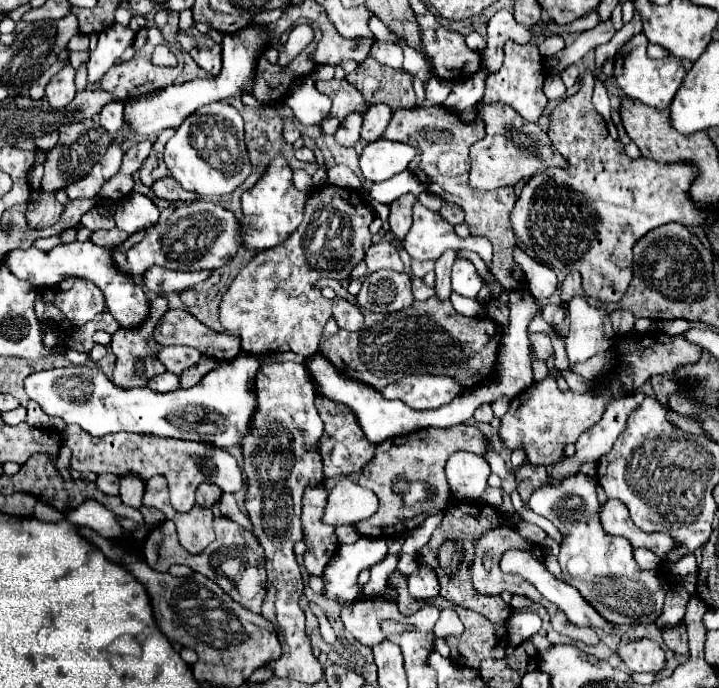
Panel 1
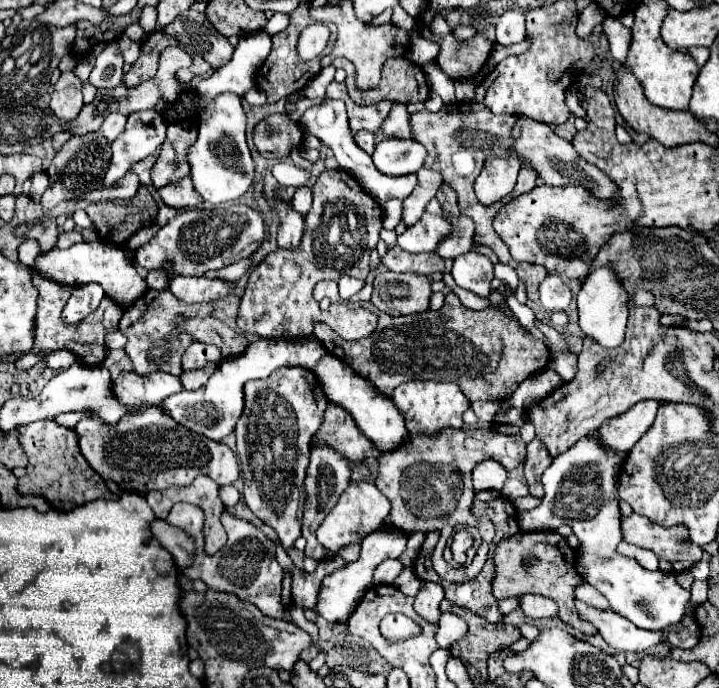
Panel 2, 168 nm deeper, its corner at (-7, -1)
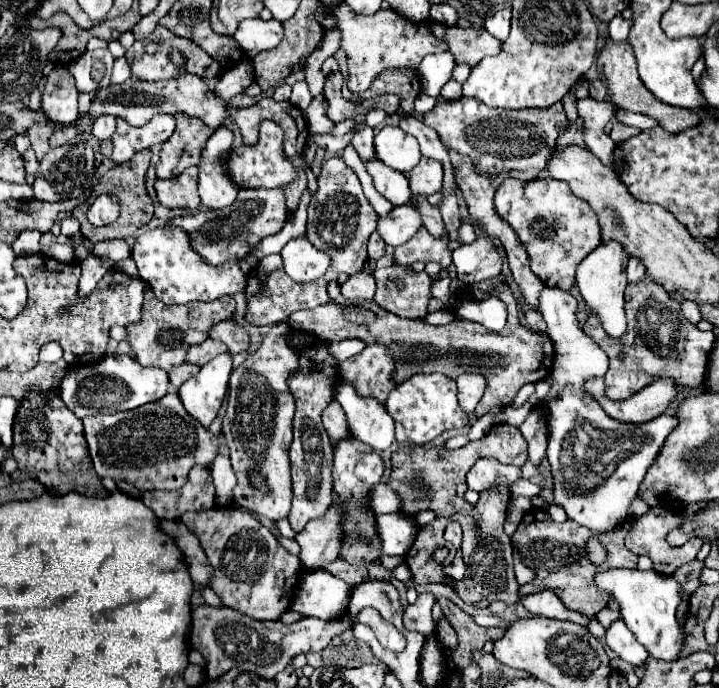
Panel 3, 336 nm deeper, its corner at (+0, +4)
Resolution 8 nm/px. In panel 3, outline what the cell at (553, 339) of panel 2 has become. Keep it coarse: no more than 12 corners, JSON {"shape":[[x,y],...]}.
{"shape":[[603,378],[585,389],[609,417],[645,423],[677,395],[671,379],[653,381],[625,401],[605,397]]}

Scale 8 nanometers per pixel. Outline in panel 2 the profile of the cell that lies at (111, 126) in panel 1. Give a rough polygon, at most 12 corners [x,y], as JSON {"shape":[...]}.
{"shape":[[114,112],[102,122],[102,134],[114,142],[124,132],[126,116]]}

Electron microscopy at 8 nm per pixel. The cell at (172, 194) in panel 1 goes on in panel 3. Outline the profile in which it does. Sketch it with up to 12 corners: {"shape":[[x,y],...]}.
{"shape":[[197,167],[173,179],[157,179],[159,203],[197,209]]}

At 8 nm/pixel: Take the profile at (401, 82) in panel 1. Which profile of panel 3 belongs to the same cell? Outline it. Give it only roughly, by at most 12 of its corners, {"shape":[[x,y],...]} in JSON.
{"shape":[[383,71],[359,97],[397,95],[411,115],[421,93],[417,71]]}

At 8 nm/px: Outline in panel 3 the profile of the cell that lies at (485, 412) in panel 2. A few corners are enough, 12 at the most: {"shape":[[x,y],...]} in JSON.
{"shape":[[465,373],[457,379],[459,405],[473,413],[485,391],[485,377]]}

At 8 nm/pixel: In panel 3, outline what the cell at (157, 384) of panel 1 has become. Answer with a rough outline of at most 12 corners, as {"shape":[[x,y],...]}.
{"shape":[[105,355],[65,377],[61,399],[79,419],[157,401],[163,369]]}

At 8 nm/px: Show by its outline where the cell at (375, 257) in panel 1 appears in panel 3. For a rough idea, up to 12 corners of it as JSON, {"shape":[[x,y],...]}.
{"shape":[[425,227],[397,247],[397,265],[435,261],[451,265],[447,239],[433,239]]}

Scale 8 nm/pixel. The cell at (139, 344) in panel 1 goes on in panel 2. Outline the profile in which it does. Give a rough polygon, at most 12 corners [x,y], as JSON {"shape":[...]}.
{"shape":[[152,290],[120,320],[136,374],[180,376],[194,338],[186,318],[212,304],[182,304]]}

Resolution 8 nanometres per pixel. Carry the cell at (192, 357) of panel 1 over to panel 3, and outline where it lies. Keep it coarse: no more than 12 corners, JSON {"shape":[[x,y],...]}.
{"shape":[[207,339],[187,351],[187,361],[203,367],[227,353],[221,341]]}

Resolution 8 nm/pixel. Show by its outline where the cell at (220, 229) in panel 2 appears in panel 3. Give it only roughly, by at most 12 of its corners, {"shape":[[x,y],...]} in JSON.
{"shape":[[283,189],[241,191],[233,205],[167,225],[217,267],[241,261],[289,213]]}

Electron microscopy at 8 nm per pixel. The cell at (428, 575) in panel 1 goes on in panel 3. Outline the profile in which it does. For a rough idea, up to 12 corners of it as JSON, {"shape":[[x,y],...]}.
{"shape":[[421,593],[405,609],[409,631],[433,633],[433,593]]}

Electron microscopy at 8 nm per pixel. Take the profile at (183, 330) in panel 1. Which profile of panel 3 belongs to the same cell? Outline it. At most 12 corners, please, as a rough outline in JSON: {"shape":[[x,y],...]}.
{"shape":[[233,321],[215,323],[209,337],[223,341],[231,355],[249,347],[249,335]]}

